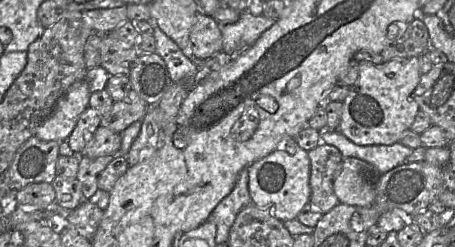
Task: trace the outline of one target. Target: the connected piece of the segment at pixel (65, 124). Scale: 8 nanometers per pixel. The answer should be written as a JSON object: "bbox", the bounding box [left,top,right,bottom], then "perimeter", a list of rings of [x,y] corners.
{"bbox":[35,83,89,141],"perimeter":[[[75,83],[58,100],[51,115],[37,128],[35,136],[43,141],[66,141],[73,131],[79,115],[89,107],[89,83]]]}

